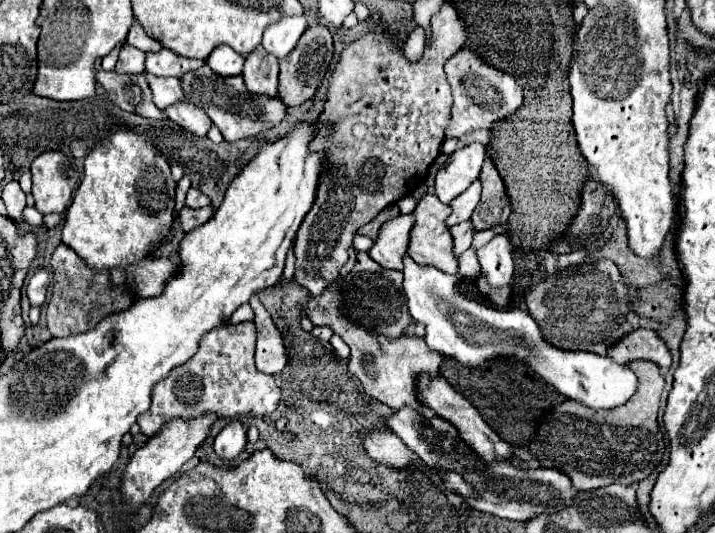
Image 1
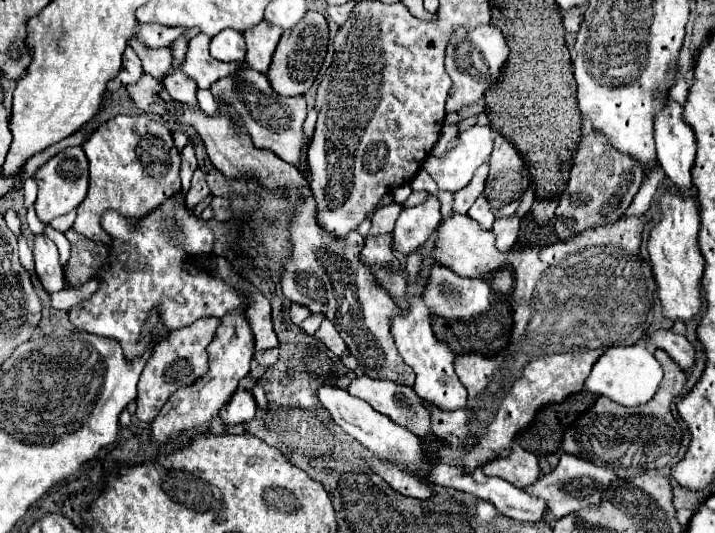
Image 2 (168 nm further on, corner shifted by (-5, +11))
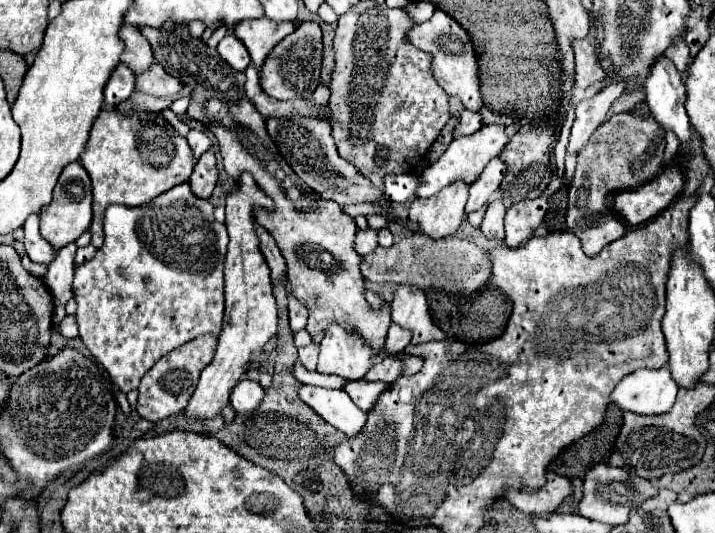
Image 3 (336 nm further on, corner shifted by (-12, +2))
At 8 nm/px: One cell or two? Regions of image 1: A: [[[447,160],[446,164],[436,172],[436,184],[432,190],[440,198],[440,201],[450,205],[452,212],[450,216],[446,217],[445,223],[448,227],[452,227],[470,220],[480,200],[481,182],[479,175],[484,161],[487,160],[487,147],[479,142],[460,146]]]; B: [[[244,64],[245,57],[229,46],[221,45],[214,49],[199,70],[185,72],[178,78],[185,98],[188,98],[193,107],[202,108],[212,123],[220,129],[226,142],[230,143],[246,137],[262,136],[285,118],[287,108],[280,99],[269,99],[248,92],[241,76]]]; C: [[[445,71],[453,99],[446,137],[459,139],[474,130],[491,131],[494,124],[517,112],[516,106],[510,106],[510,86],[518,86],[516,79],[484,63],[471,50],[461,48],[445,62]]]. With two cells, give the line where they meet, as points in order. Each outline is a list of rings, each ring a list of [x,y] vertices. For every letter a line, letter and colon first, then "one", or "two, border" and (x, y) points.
A: two, border (478, 180), (476, 179), (457, 195), (450, 204)
B: two, border (205, 62), (219, 75), (240, 75)
C: one

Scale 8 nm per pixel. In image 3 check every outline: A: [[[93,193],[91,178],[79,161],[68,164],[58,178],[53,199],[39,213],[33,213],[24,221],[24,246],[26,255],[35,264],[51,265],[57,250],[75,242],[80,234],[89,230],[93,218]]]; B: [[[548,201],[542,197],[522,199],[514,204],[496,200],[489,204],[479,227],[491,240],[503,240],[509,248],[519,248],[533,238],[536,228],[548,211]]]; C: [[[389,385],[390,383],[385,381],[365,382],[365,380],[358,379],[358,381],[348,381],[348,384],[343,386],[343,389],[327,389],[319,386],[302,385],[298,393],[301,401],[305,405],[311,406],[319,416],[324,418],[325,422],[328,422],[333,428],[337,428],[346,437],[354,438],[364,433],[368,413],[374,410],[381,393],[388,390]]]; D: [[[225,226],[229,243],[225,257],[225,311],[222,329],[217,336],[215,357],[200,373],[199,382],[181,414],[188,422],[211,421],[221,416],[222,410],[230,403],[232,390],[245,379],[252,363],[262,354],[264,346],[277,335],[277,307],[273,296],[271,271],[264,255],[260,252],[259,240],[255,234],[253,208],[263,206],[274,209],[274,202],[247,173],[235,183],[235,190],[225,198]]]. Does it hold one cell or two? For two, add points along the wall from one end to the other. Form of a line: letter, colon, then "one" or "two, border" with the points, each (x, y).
A: two, border (39, 213), (38, 231), (56, 251)
B: two, border (508, 204), (504, 214), (503, 239)
C: two, border (343, 388), (351, 401), (367, 414)
D: one

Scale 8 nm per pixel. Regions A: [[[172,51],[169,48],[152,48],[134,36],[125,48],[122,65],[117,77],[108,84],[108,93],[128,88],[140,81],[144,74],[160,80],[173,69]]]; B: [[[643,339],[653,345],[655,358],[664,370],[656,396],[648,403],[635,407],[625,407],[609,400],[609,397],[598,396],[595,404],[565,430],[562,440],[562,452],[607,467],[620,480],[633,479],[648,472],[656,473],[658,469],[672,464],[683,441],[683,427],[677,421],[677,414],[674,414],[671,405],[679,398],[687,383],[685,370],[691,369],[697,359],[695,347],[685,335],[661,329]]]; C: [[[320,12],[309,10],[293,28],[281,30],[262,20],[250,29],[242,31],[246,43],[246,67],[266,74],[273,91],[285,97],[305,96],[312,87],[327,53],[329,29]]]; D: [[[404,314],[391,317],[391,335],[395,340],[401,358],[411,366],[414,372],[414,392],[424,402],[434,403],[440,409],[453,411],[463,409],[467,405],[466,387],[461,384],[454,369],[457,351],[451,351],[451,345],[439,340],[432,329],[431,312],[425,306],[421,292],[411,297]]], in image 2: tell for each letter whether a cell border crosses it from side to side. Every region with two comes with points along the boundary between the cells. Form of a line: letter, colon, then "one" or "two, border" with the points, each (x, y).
A: two, border (128, 46), (138, 56), (144, 73)
B: two, border (655, 349), (657, 347), (664, 350), (684, 370)
C: two, border (284, 30), (272, 52), (266, 74)
D: one

